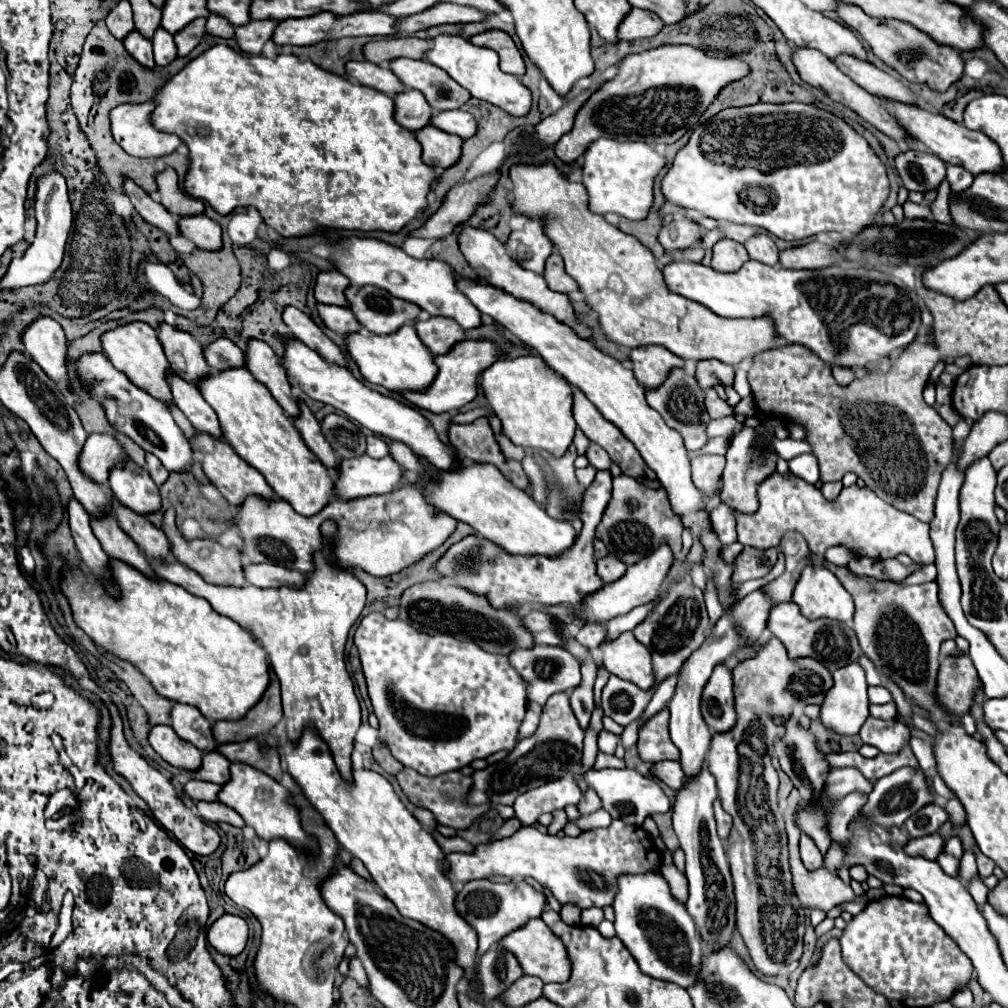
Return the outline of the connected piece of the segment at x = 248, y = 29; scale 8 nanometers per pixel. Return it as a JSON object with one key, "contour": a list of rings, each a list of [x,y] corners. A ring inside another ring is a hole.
{"contour":[[[250,21],[242,27],[236,27],[236,41],[240,51],[248,55],[260,55],[262,45],[272,37],[272,31],[276,29],[276,21]]]}

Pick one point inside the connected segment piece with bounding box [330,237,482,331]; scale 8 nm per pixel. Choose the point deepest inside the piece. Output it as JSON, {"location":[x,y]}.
{"location":[430,283]}

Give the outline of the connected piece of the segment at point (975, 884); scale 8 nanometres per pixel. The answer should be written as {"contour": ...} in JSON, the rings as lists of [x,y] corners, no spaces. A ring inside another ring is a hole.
{"contour":[[[979,875],[975,876],[972,879],[969,887],[969,892],[979,908],[983,907],[983,905],[986,903],[989,892],[989,889],[987,889],[981,879],[982,878]]]}

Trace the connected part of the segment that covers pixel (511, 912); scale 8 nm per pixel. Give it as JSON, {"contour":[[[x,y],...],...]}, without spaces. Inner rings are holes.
{"contour":[[[476,879],[462,885],[456,897],[458,913],[478,931],[478,955],[486,953],[494,943],[498,943],[508,933],[520,929],[528,919],[540,917],[546,909],[544,893],[530,887],[526,881],[490,881]]]}

